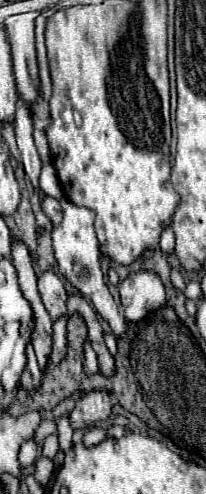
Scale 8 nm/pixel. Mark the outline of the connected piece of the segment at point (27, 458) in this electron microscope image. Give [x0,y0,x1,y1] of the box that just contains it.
[19,440,37,468]

